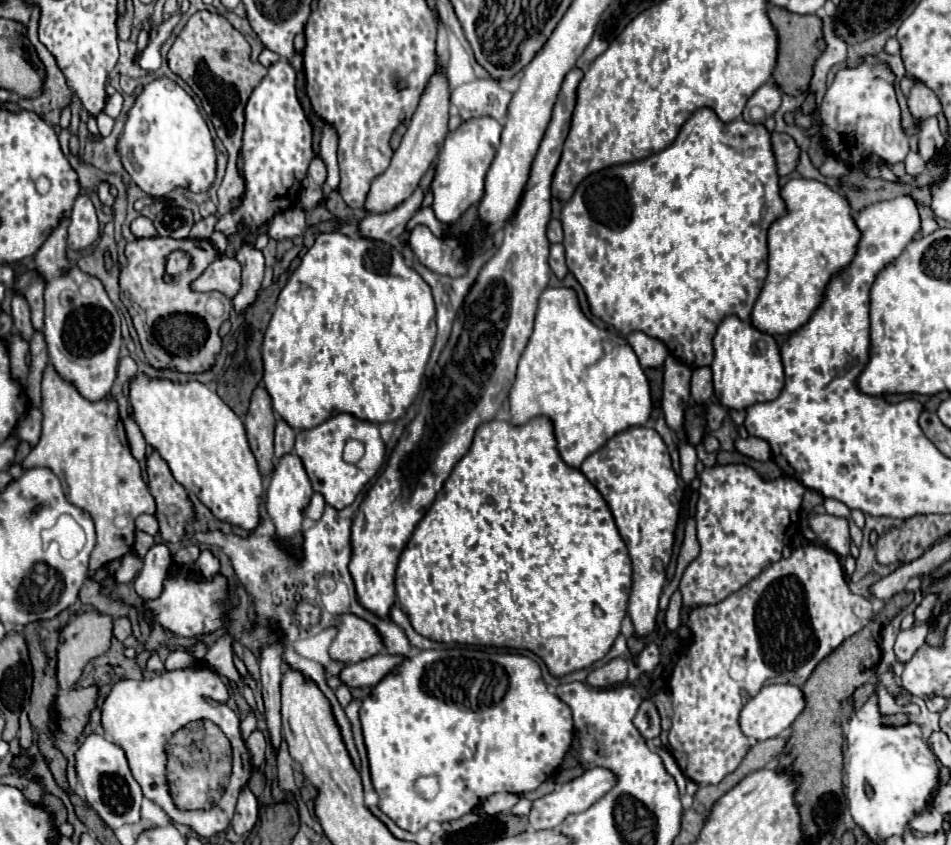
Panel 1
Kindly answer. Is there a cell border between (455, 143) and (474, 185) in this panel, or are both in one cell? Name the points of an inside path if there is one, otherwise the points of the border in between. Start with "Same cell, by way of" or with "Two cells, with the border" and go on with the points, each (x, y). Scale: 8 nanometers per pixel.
Same cell, by way of (460, 166)

